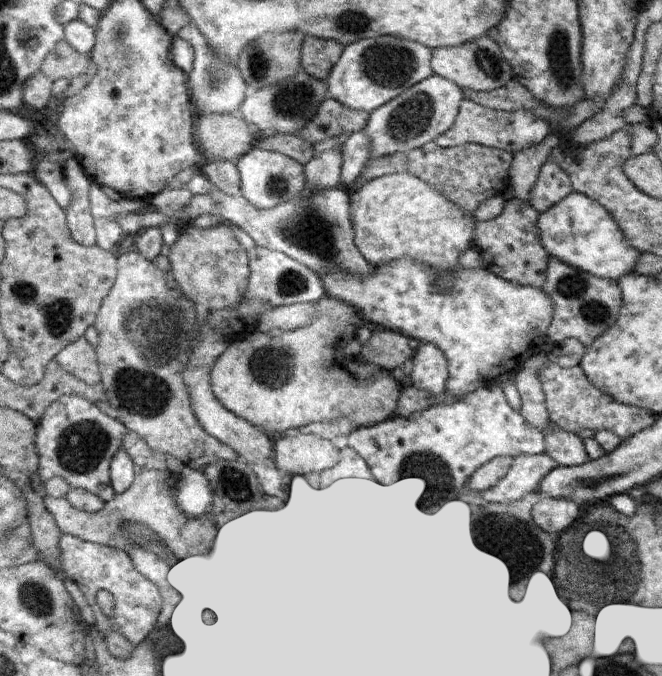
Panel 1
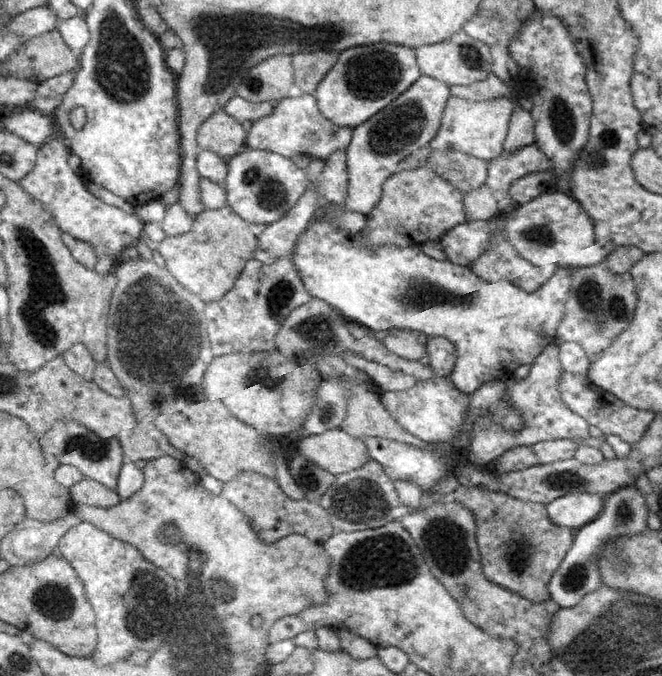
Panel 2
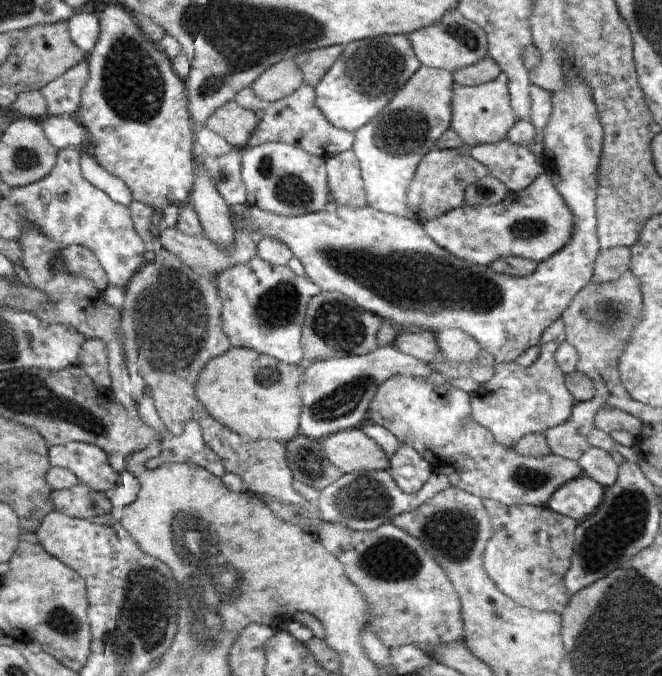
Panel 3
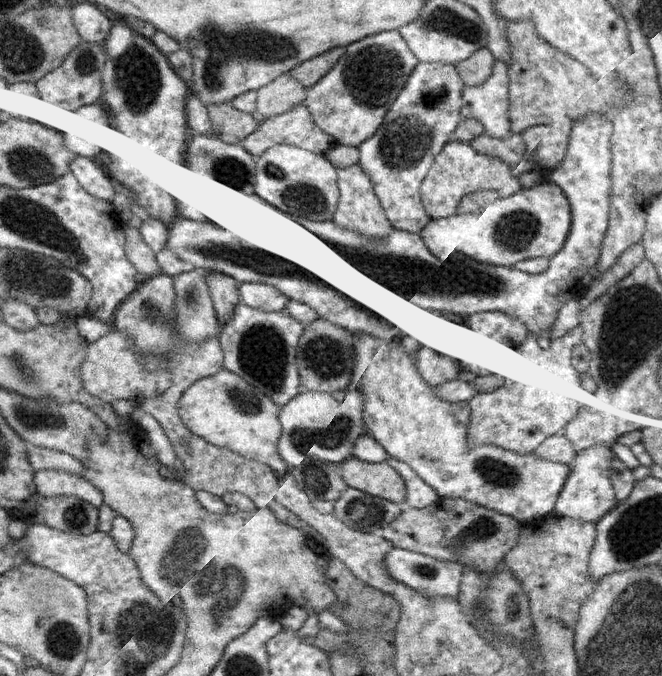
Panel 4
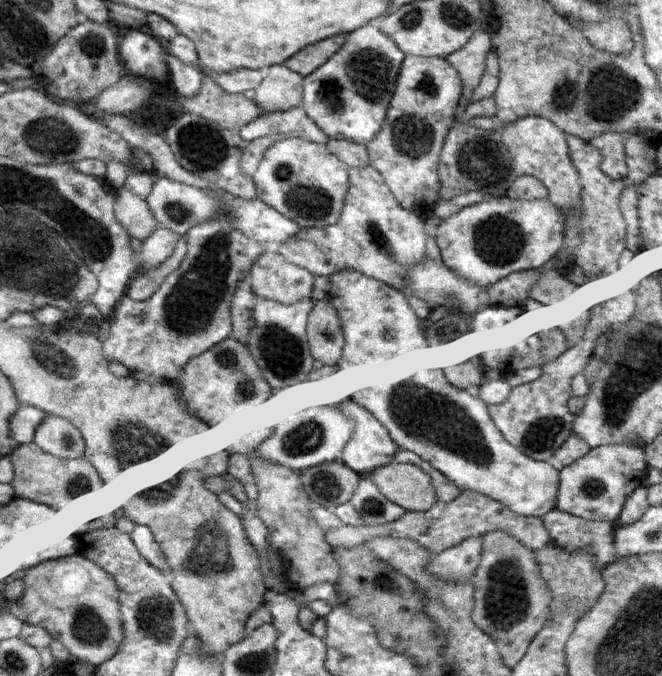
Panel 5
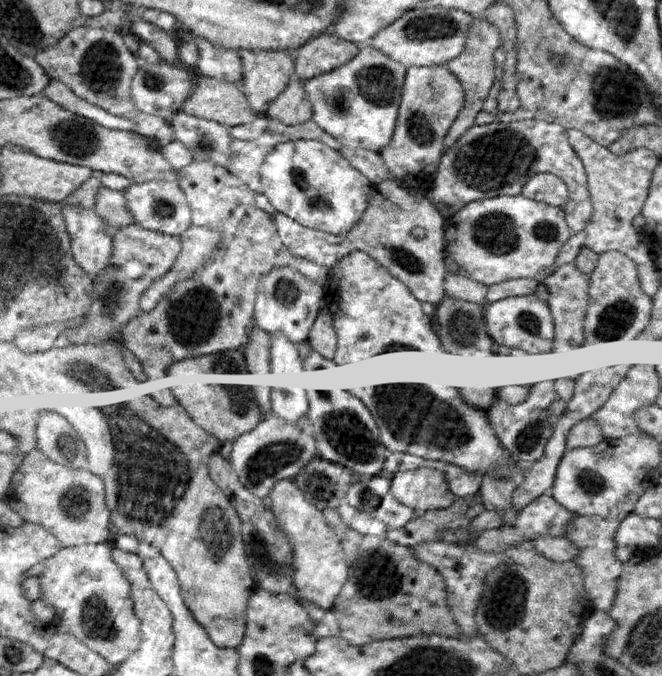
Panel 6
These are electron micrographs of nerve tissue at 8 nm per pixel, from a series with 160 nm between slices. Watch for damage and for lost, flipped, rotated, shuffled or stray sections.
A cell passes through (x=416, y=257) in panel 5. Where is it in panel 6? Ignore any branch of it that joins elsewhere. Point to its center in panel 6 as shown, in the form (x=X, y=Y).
(x=386, y=233)

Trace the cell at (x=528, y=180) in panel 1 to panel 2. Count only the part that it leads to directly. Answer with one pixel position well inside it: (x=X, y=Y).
(x=522, y=132)

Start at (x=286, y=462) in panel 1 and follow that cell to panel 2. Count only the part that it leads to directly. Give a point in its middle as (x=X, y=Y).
(x=337, y=453)

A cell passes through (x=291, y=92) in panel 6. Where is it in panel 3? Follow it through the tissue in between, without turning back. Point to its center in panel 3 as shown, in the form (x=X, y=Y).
(x=281, y=80)

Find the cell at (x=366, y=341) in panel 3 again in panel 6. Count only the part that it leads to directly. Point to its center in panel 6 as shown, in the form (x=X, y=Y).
(x=322, y=338)

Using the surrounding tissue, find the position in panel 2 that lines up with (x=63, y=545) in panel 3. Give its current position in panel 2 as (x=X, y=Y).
(x=70, y=535)

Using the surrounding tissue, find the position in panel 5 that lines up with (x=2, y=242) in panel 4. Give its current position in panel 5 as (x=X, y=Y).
(x=10, y=222)

